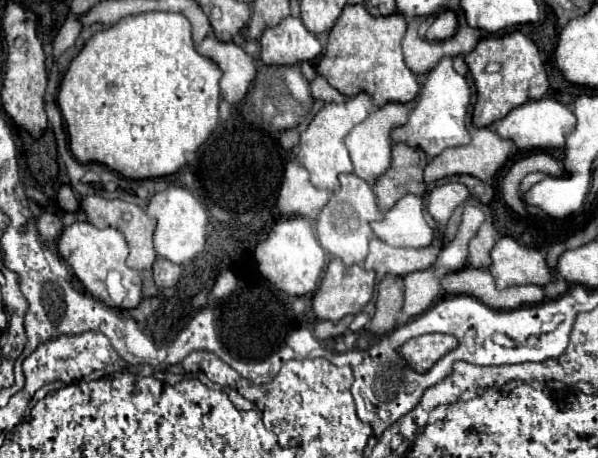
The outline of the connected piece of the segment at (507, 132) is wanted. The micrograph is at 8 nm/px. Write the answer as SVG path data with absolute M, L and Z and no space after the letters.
M546 95L539 101L529 101L517 109L513 109L505 119L495 123L495 131L503 139L511 139L519 149L561 149L565 147L565 137L575 127L575 115L565 105L555 101L552 96Z

